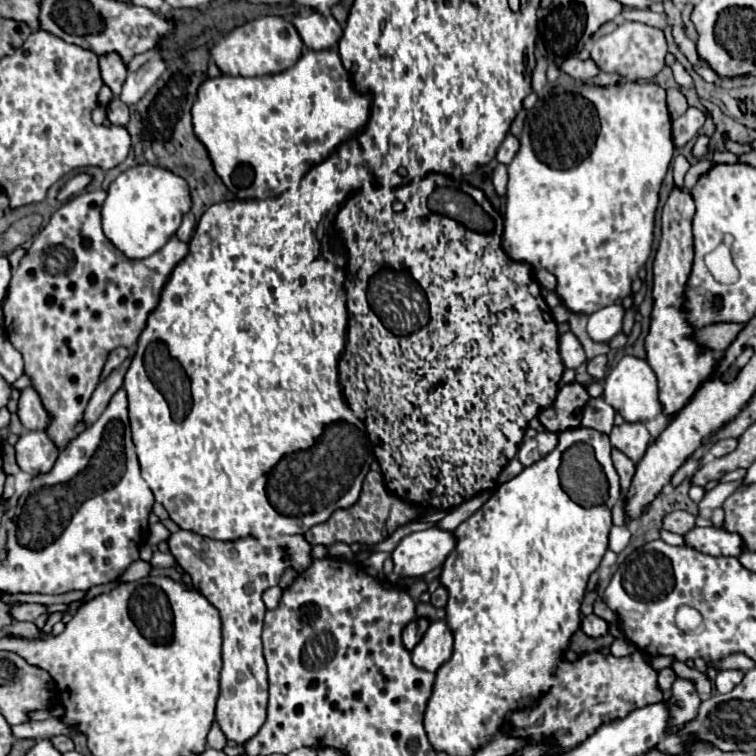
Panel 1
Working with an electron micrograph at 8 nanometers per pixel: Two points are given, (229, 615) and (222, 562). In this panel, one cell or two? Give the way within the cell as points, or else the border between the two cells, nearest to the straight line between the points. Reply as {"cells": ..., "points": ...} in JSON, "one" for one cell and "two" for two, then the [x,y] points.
{"cells":"one","points":[[233,607],[227,583]]}

